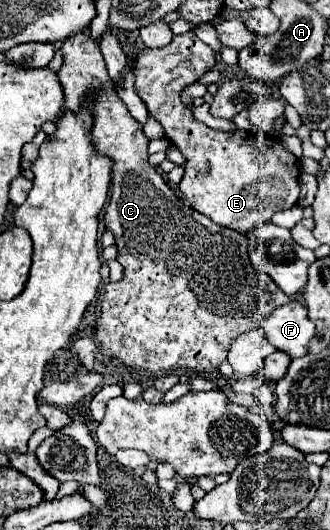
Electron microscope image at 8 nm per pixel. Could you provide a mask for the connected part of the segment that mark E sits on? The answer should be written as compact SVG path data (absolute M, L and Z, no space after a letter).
M193 31L175 35L167 47L145 49L143 53L139 53L137 63L135 63L135 89L139 97L145 101L149 113L163 125L165 135L169 135L169 141L187 157L187 163L183 165L185 175L179 183L179 189L185 201L189 201L189 205L195 211L207 215L213 223L221 227L229 227L239 233L249 233L253 231L253 227L269 221L273 213L285 211L297 205L299 191L301 191L299 165L297 165L297 157L285 151L277 137L273 139L271 135L261 135L253 131L235 131L235 133L215 131L193 117L191 109L187 109L181 103L181 85L195 83L195 79L201 77L205 71L209 71L213 65L215 65L213 49L201 39L197 39Z

